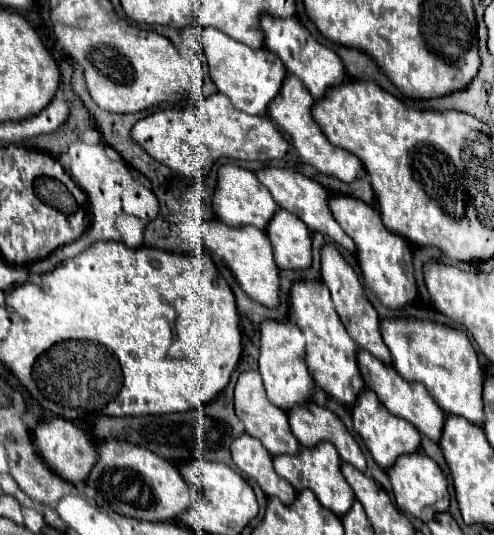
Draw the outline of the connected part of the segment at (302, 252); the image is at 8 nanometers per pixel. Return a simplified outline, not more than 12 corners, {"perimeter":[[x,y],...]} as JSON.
{"perimeter":[[279,209],[265,233],[279,269],[311,265],[311,233]]}

